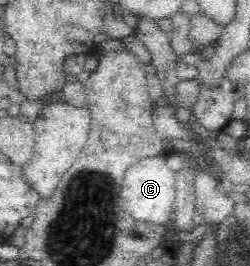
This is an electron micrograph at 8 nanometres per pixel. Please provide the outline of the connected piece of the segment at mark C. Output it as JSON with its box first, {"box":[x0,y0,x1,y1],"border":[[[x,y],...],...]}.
{"box":[122,158,176,228],"border":[[[162,158],[140,160],[138,164],[126,170],[126,178],[122,184],[122,200],[124,200],[122,210],[126,210],[136,220],[170,228],[176,198],[175,184],[176,174]]]}

